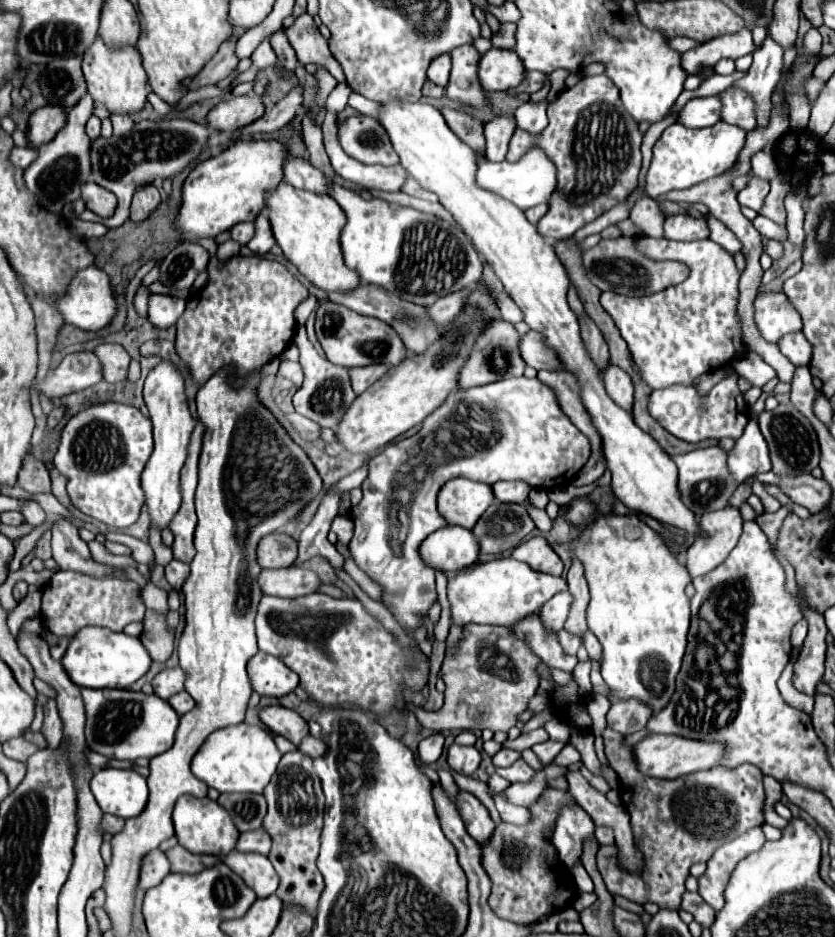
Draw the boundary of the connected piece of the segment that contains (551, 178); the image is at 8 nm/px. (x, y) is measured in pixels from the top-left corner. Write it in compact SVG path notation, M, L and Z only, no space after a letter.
M531 147L517 163L511 165L505 165L505 161L503 163L483 161L477 171L477 181L481 187L509 199L511 203L525 211L539 203L549 203L553 191L557 189L557 169L539 147Z

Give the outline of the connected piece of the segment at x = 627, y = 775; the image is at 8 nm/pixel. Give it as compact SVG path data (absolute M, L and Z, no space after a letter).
M605 727L603 743L607 743L607 759L619 775L623 807L631 815L635 843L643 851L647 865L643 873L627 873L619 869L615 845L599 847L597 867L605 879L607 891L639 905L651 901L659 907L679 909L689 867L699 861L709 861L715 849L725 841L751 827L763 825L763 773L759 767L743 763L739 767L713 767L677 779L657 779L637 769L633 747L625 745L621 733Z

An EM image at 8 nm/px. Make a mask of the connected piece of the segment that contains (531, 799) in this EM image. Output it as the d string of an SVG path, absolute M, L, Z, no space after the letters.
M545 765L543 769L539 769L531 781L527 783L513 783L509 789L505 789L505 795L511 803L517 803L517 805L523 805L523 807L529 807L531 803L535 803L535 799L539 799L539 795L543 793L543 789L547 787L547 781L549 779L555 779L555 777L561 777L567 773L567 767L561 767L561 765Z

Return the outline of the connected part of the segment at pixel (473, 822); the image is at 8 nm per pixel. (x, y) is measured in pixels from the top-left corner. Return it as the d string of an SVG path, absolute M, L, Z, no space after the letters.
M459 791L457 809L459 809L459 815L461 815L469 835L473 835L473 839L483 843L483 839L487 839L493 833L495 823L491 821L485 805L475 795L471 795L467 791Z

